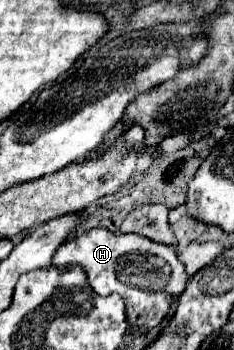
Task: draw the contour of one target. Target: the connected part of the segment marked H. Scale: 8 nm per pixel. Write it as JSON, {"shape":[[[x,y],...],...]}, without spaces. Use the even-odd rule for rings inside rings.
{"shape":[[[93,227],[61,245],[53,255],[53,267],[79,265],[95,293],[119,293],[127,307],[127,323],[131,327],[153,329],[169,311],[167,295],[181,293],[189,275],[177,253],[169,245],[155,243],[135,233],[113,233],[105,227]]]}

